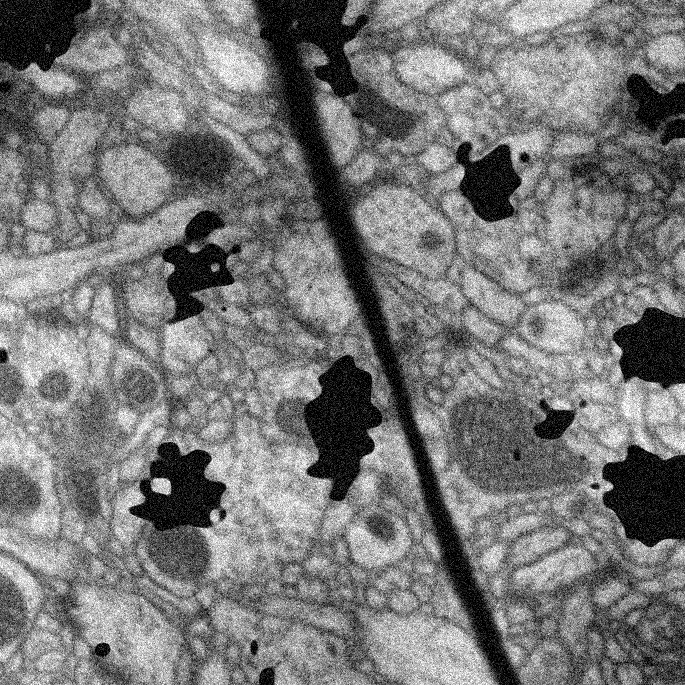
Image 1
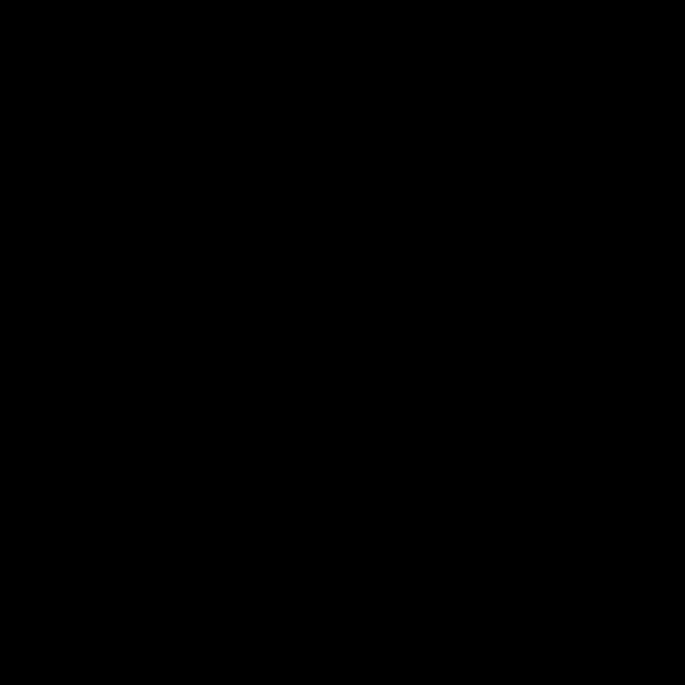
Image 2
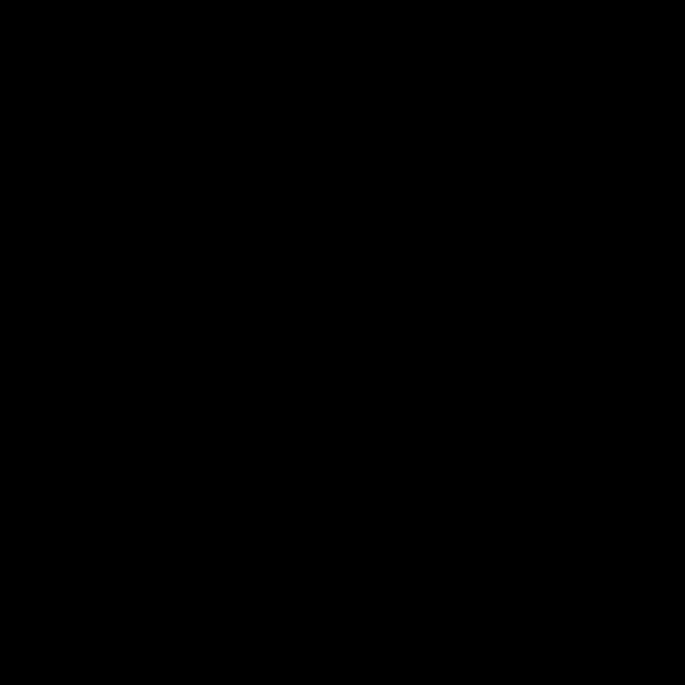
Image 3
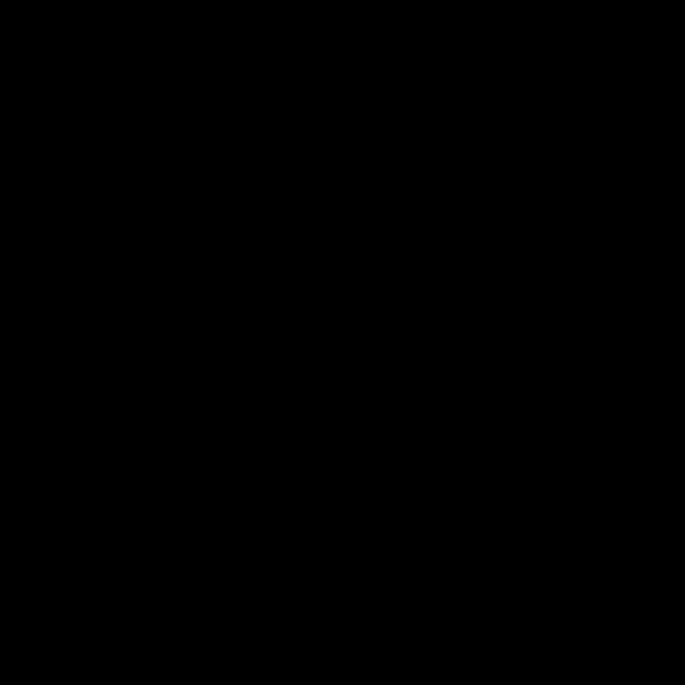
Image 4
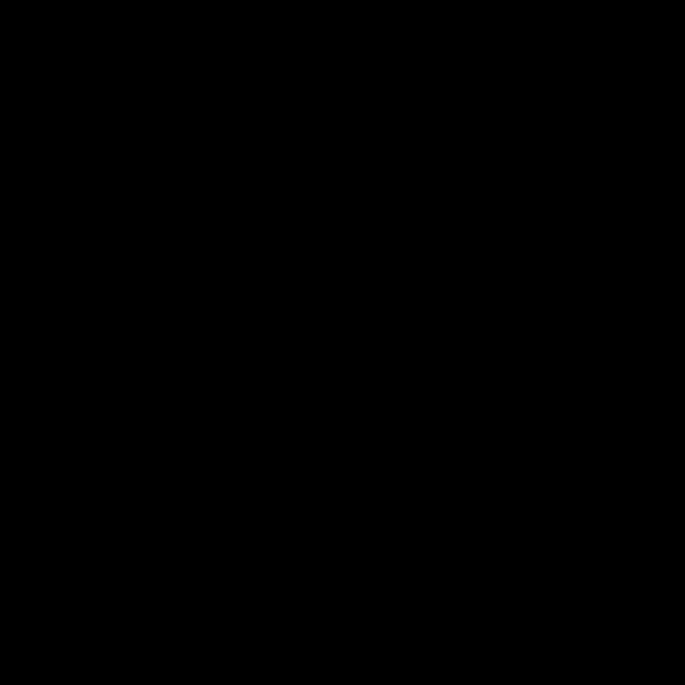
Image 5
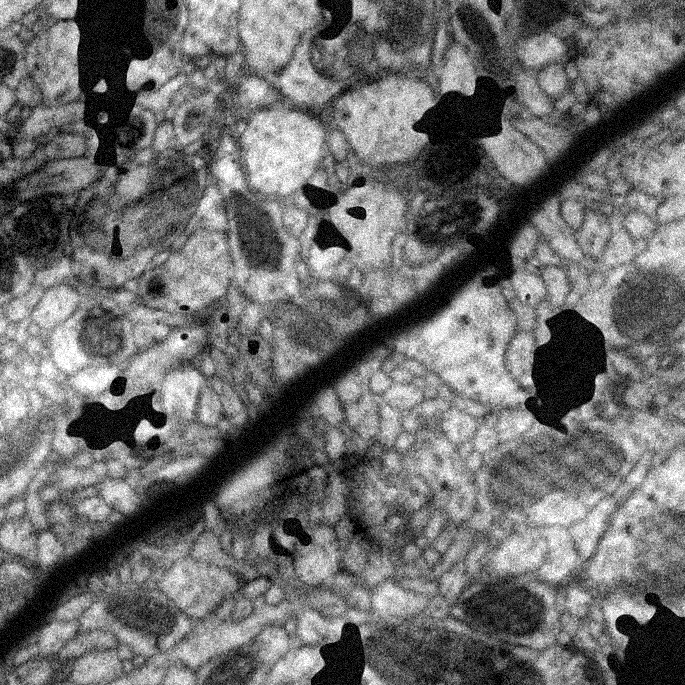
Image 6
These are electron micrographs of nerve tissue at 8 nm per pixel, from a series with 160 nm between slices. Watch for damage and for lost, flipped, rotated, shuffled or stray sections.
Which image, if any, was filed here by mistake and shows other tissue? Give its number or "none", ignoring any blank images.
none

